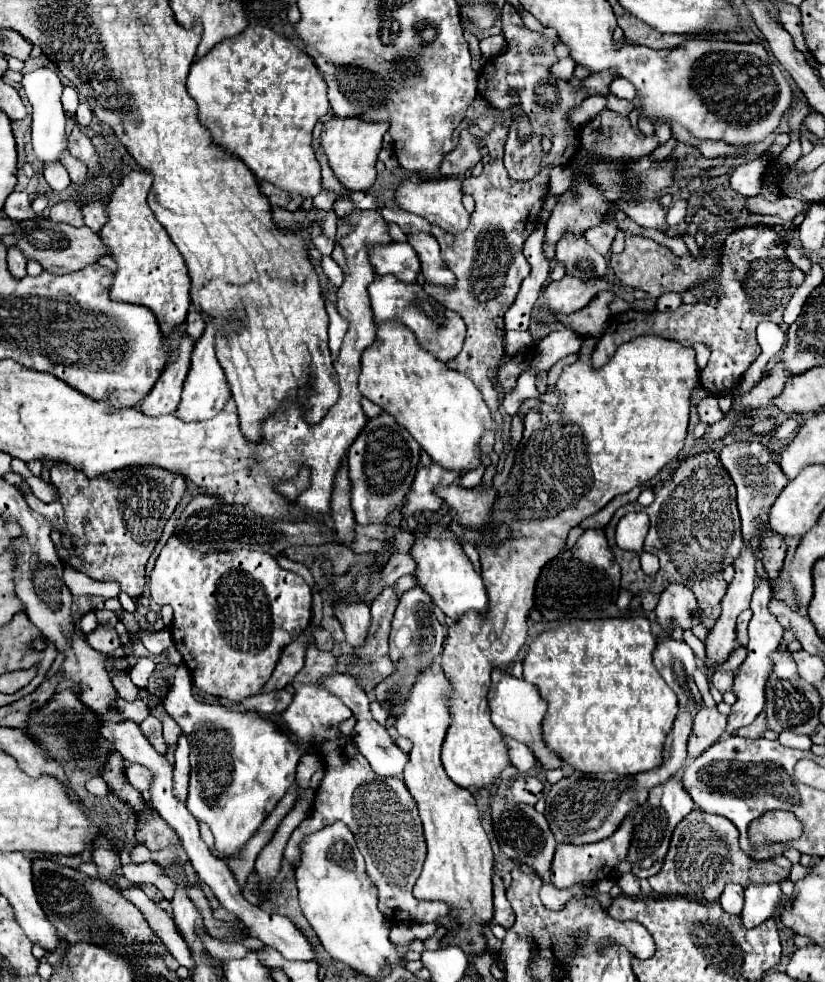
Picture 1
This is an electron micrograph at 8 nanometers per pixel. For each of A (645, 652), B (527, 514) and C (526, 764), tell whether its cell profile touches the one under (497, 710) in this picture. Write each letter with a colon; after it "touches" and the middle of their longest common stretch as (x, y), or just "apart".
A: touches (542, 718)
B: touches (487, 700)
C: touches (523, 743)

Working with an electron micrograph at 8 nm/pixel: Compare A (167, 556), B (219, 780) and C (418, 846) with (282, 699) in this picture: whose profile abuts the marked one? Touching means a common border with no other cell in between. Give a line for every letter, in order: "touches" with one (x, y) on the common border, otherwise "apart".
A: touches (248, 695)
B: touches (250, 709)
C: touches (288, 705)

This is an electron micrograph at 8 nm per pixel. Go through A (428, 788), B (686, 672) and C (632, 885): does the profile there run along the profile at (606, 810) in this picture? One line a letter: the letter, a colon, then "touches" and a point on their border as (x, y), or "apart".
A: apart
B: touches (688, 709)
C: apart

